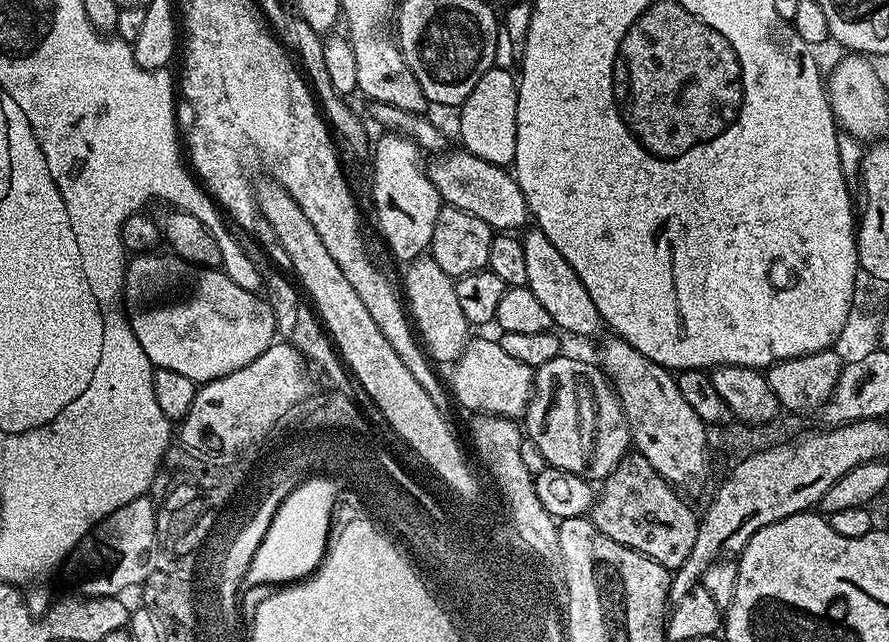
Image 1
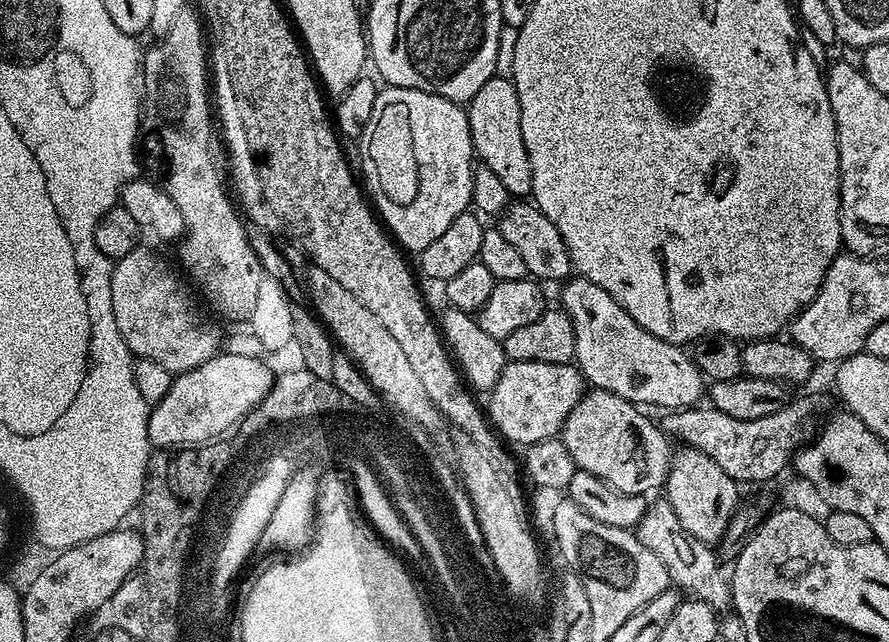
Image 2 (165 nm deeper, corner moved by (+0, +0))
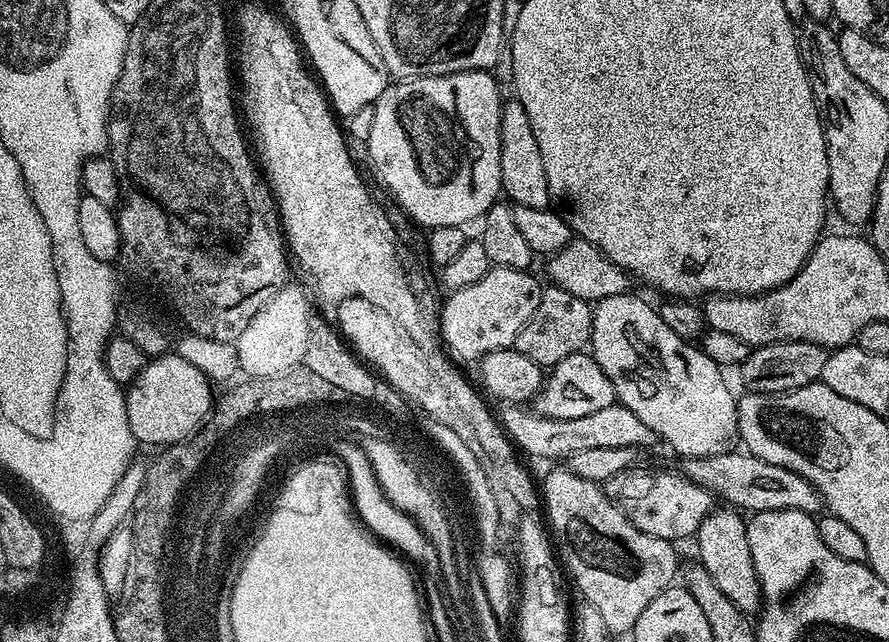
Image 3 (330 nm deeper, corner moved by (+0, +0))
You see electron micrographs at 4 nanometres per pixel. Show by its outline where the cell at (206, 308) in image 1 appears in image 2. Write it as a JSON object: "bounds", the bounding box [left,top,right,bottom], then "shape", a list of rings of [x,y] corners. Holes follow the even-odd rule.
{"bounds":[110,247,222,374],"shape":[[[144,247],[133,248],[126,254],[126,258],[117,260],[112,265],[110,298],[114,302],[114,318],[118,322],[118,330],[122,330],[122,338],[133,357],[154,358],[154,362],[166,366],[166,370],[174,374],[189,372],[202,366],[202,362],[217,356],[222,348],[222,335],[220,336],[219,330],[200,313],[200,308],[192,297],[193,289],[185,283],[181,273],[175,267],[172,269],[158,253]]]}

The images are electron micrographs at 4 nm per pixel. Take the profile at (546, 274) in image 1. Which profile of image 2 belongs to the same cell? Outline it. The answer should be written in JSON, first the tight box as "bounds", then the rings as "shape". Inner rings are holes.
{"bounds":[559,275,704,410],"shape":[[[573,275],[563,281],[561,288],[564,289],[560,292],[559,307],[564,309],[570,322],[574,322],[575,363],[592,388],[618,394],[618,398],[626,398],[637,406],[653,404],[659,410],[693,407],[701,401],[704,394],[703,373],[681,345],[662,342],[662,338],[654,338],[654,334],[642,330],[642,326],[638,326],[638,322],[634,322],[634,318],[630,318],[630,314],[626,314],[626,310],[622,310],[622,306],[618,306],[606,290],[602,290],[602,286],[594,286],[594,282],[584,276]]]}

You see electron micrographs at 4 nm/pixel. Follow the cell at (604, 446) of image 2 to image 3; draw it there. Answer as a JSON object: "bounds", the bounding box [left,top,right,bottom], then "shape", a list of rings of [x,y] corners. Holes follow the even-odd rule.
{"bounds":[686,450,822,514],"shape":[[[731,450],[714,454],[713,457],[689,459],[686,465],[687,476],[698,486],[712,493],[713,497],[720,499],[721,496],[725,505],[748,514],[766,510],[798,510],[816,514],[822,508],[820,492],[809,480],[794,474],[789,468],[774,466],[774,462],[762,462],[762,458],[751,456],[746,450]]]}

